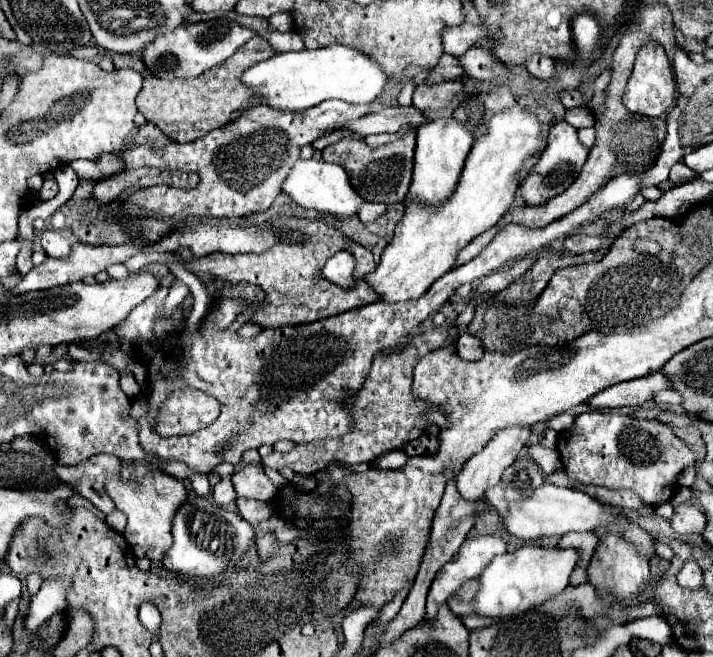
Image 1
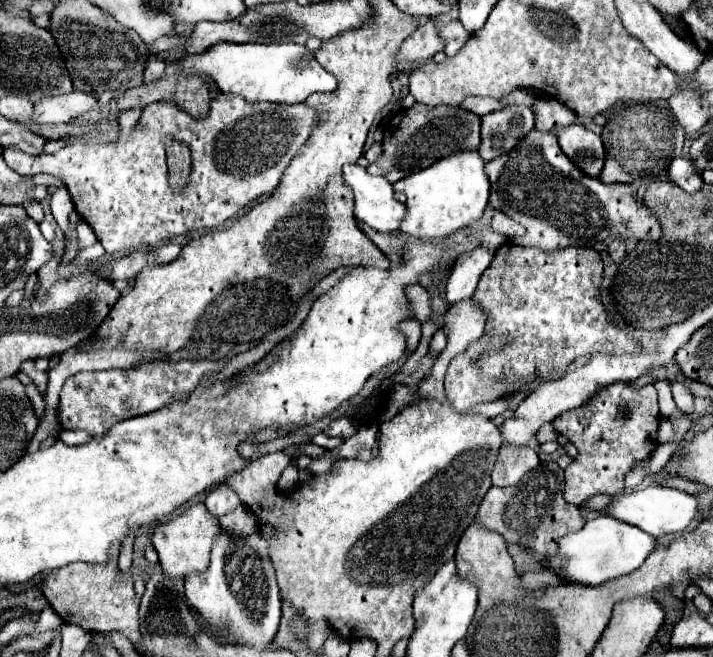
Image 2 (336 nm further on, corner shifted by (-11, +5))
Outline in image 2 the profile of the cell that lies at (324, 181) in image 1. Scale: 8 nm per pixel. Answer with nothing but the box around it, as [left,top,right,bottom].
[344,164,406,232]

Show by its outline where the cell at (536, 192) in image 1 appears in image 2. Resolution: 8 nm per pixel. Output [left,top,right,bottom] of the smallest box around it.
[558,124,604,178]

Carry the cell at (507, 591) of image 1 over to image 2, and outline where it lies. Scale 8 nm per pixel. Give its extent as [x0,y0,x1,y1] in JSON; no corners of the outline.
[548,514,656,586]

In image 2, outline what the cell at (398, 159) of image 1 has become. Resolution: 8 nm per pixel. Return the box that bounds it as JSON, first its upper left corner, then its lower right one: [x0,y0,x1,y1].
[368,104,480,184]

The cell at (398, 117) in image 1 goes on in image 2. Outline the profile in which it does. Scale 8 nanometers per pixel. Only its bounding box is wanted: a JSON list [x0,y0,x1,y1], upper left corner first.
[458,98,500,116]

